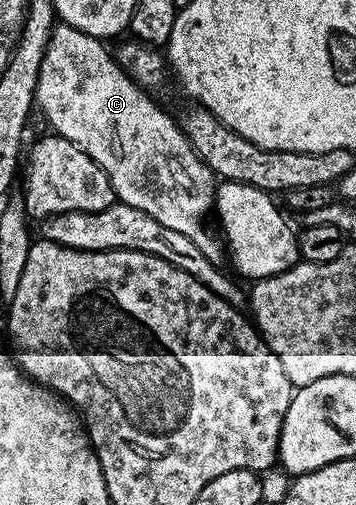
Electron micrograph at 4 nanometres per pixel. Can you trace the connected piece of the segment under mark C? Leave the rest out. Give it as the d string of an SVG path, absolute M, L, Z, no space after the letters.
M63 23L57 24L42 59L36 84L35 108L44 112L55 136L70 139L70 143L86 151L86 155L90 155L90 159L94 159L94 163L106 171L119 204L146 211L146 215L162 223L162 227L170 227L170 231L186 235L190 243L203 246L204 236L208 233L208 217L210 221L216 204L217 178L212 169L202 163L180 130L177 118L171 117L162 106L155 105L148 98L151 96L128 78L110 49L104 45L107 44L101 38L91 37Z

